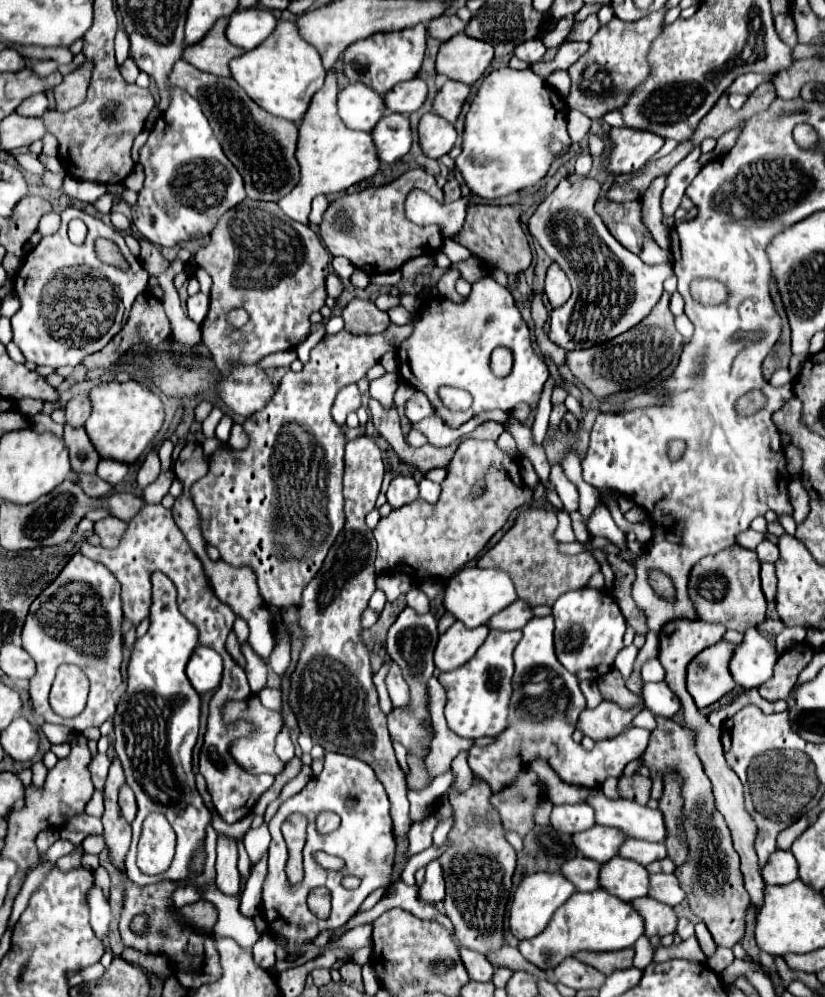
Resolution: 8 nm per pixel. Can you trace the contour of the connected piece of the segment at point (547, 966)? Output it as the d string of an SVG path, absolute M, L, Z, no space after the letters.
M599 888L595 892L575 892L571 902L565 902L559 910L555 910L555 918L551 918L551 926L547 926L543 934L531 940L521 940L517 948L527 962L541 970L553 970L561 960L575 952L623 950L633 946L639 936L643 936L643 918L629 902L623 902Z

